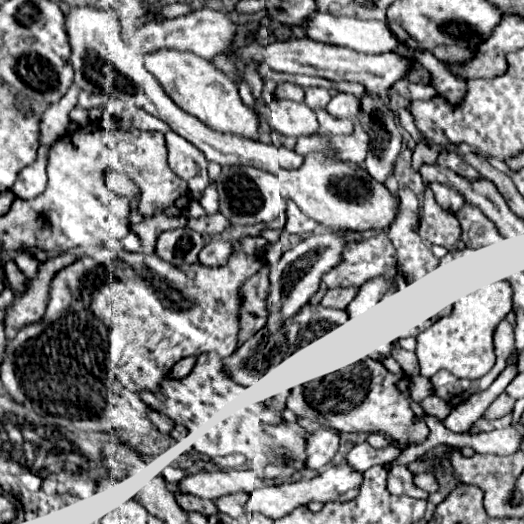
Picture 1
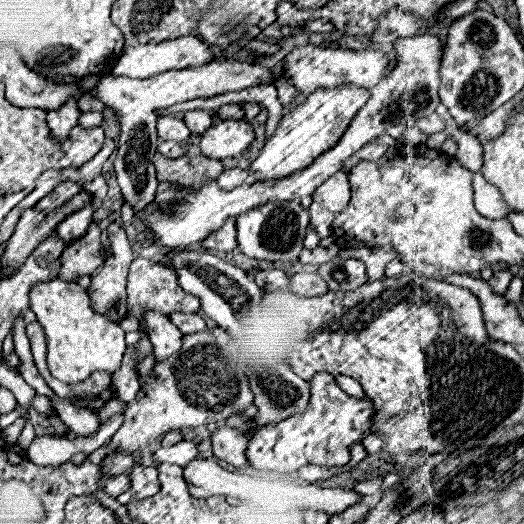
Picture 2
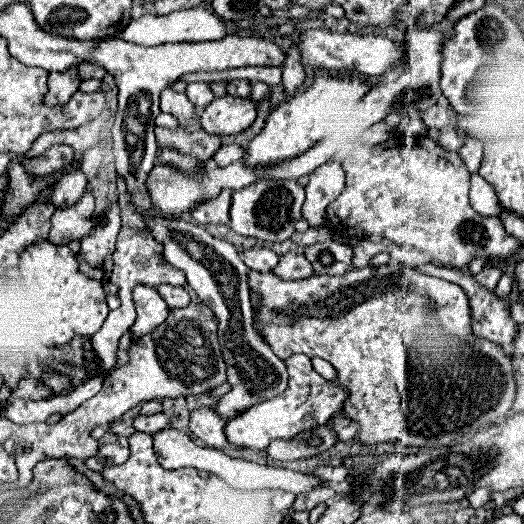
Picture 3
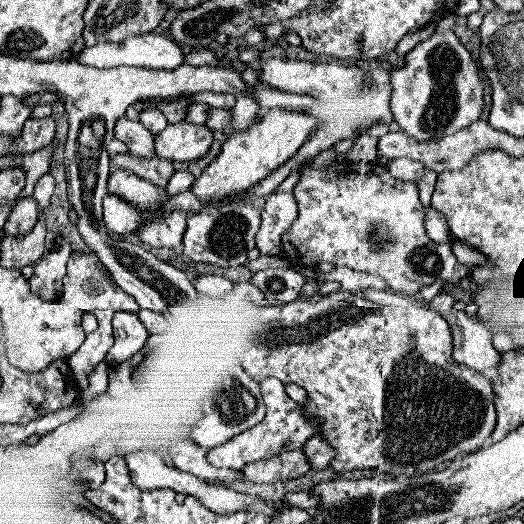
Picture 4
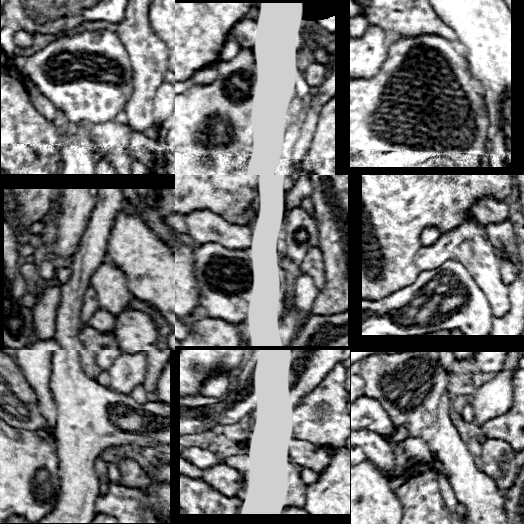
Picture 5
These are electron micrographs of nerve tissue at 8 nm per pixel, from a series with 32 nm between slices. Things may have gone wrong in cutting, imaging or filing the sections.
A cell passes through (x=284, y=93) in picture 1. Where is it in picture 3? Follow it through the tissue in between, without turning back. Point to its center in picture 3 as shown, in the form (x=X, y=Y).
(x=240, y=89)

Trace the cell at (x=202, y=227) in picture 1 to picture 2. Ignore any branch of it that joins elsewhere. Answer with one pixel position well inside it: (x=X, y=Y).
(x=318, y=256)

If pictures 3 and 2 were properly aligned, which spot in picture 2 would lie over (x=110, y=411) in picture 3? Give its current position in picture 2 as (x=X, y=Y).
(x=135, y=444)

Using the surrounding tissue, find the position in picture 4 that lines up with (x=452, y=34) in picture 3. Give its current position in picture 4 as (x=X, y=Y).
(x=407, y=62)

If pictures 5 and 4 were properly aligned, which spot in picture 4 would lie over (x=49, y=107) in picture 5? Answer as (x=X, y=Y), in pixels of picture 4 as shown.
(x=403, y=51)

